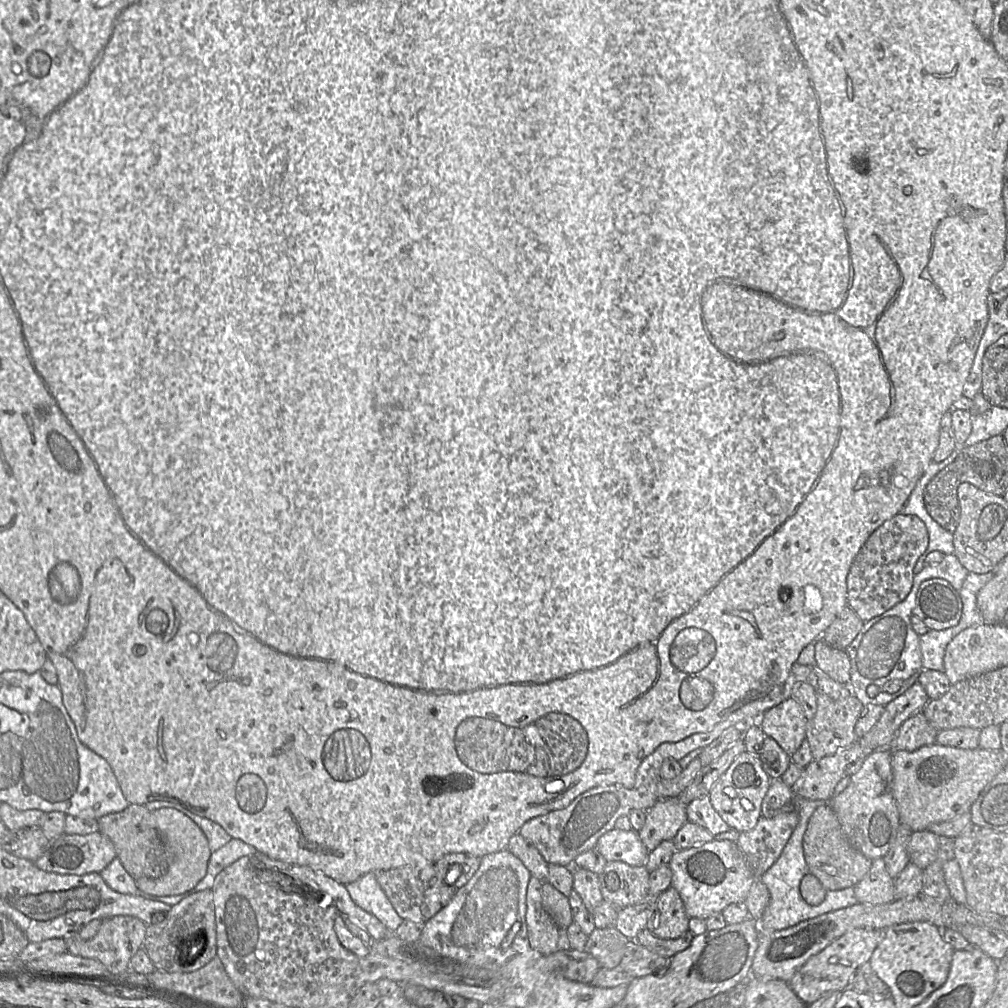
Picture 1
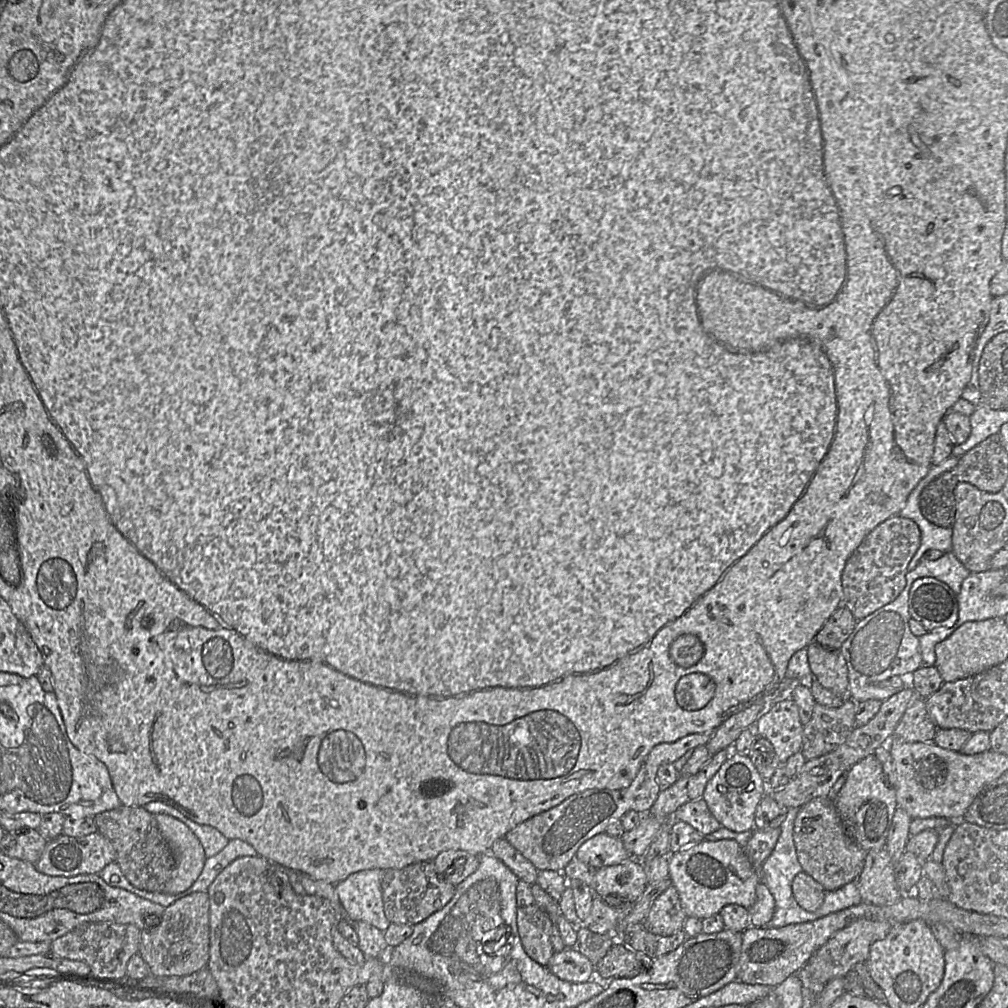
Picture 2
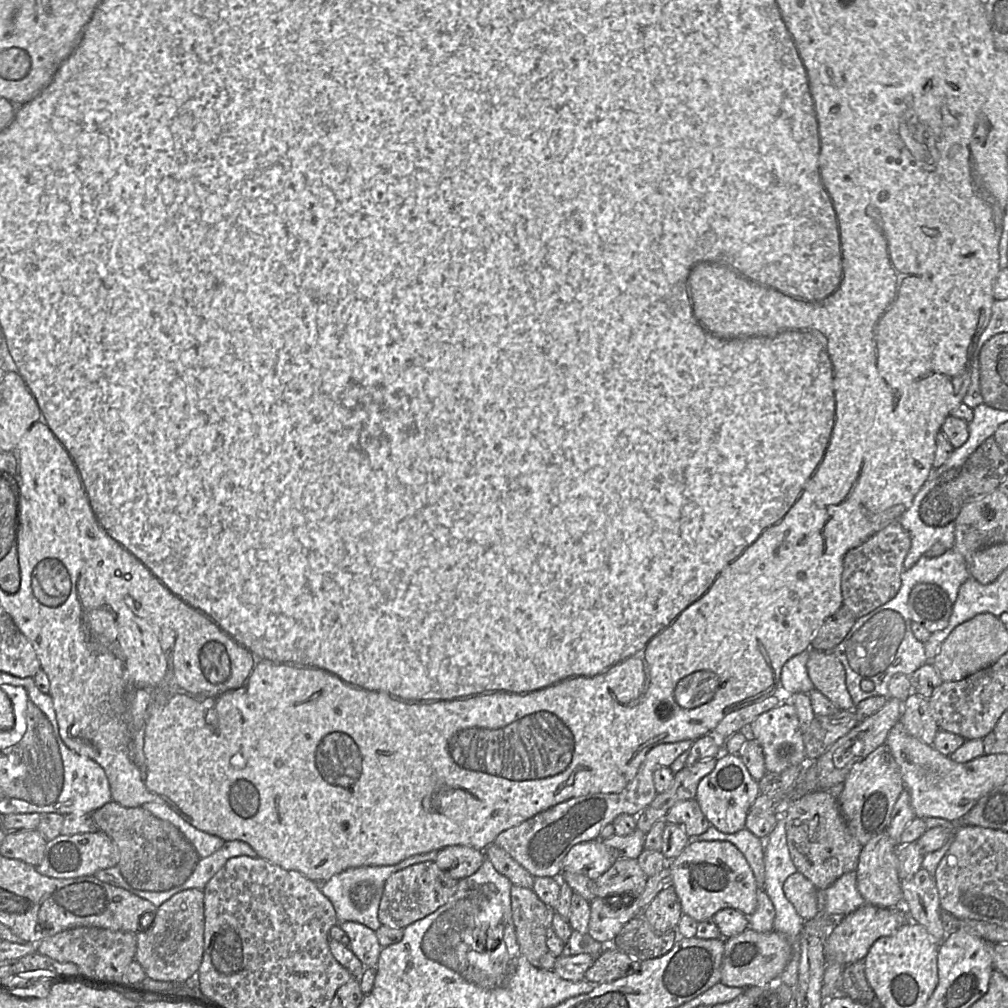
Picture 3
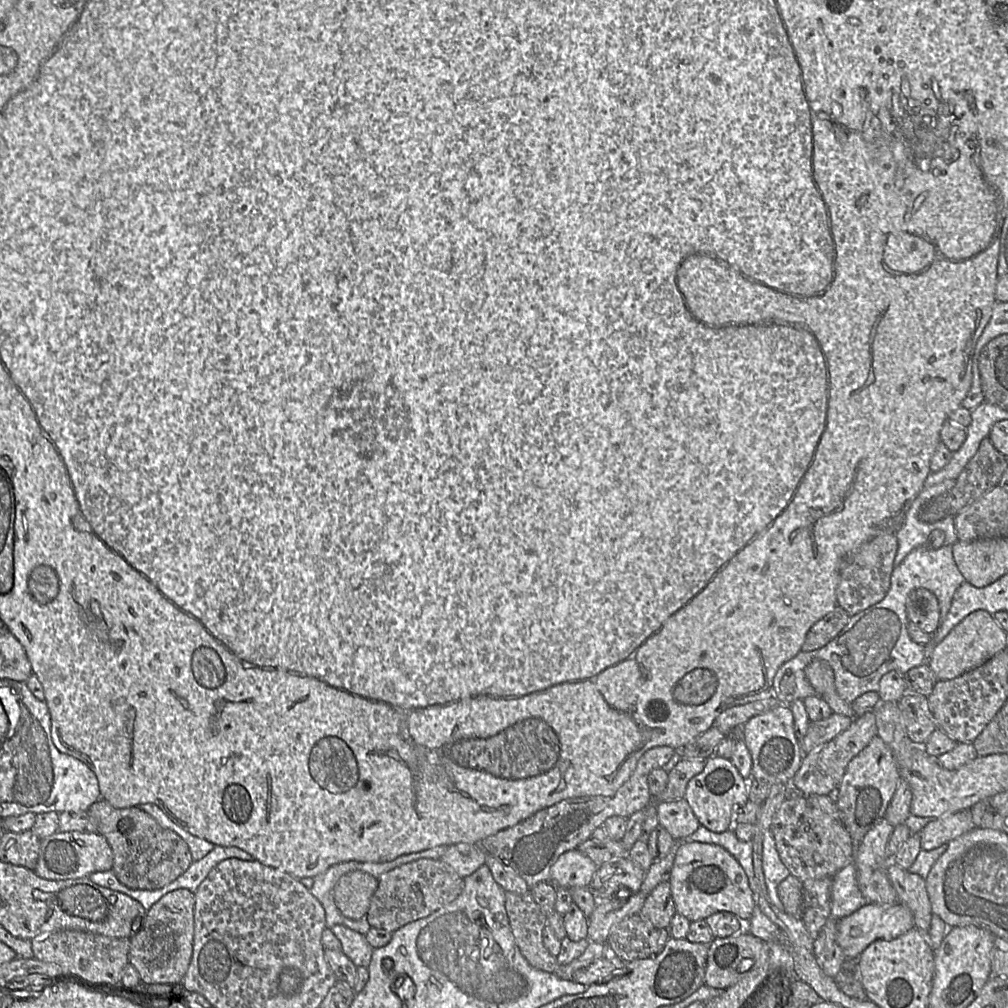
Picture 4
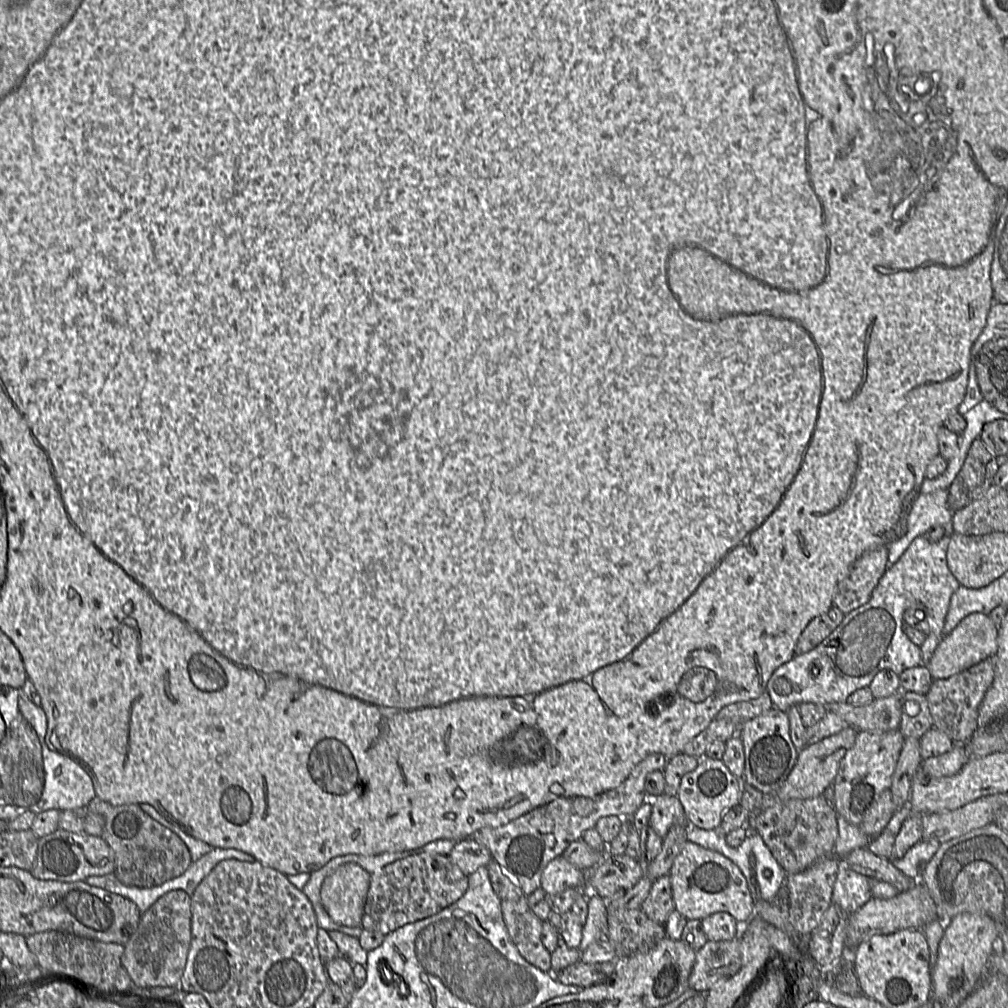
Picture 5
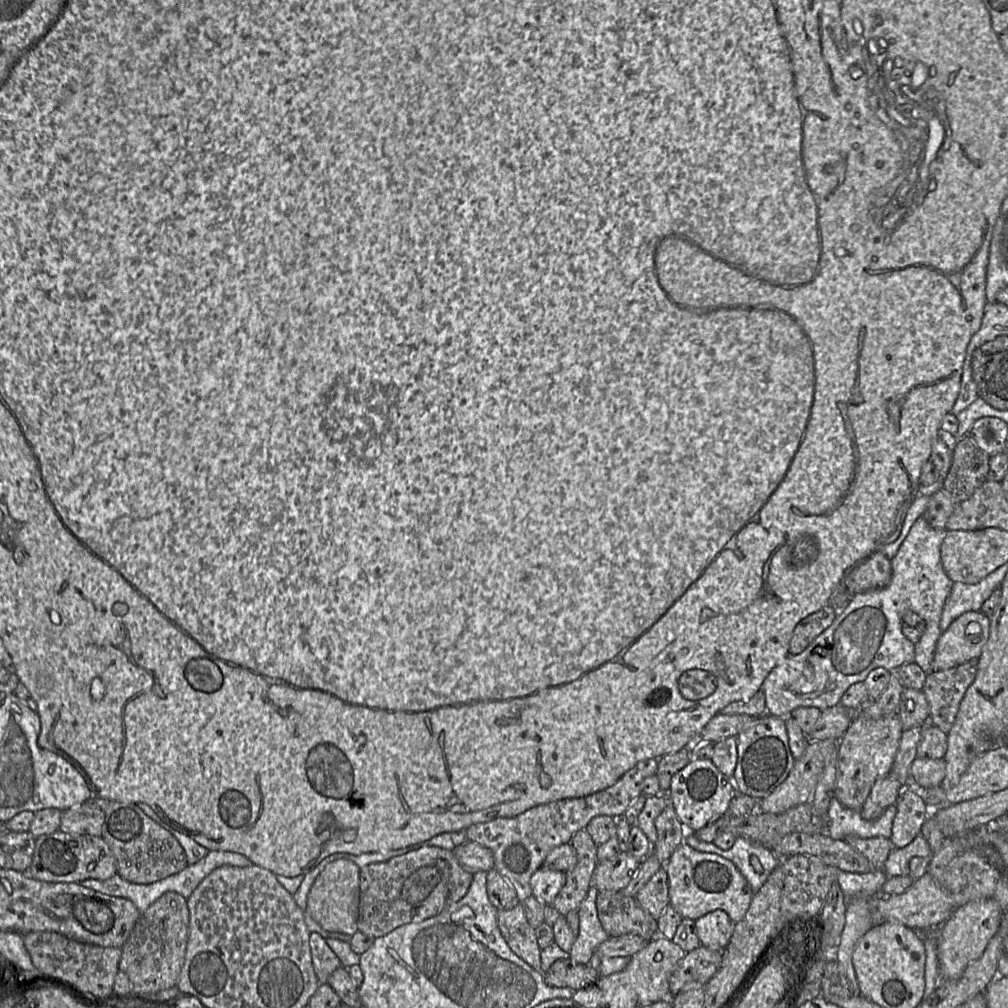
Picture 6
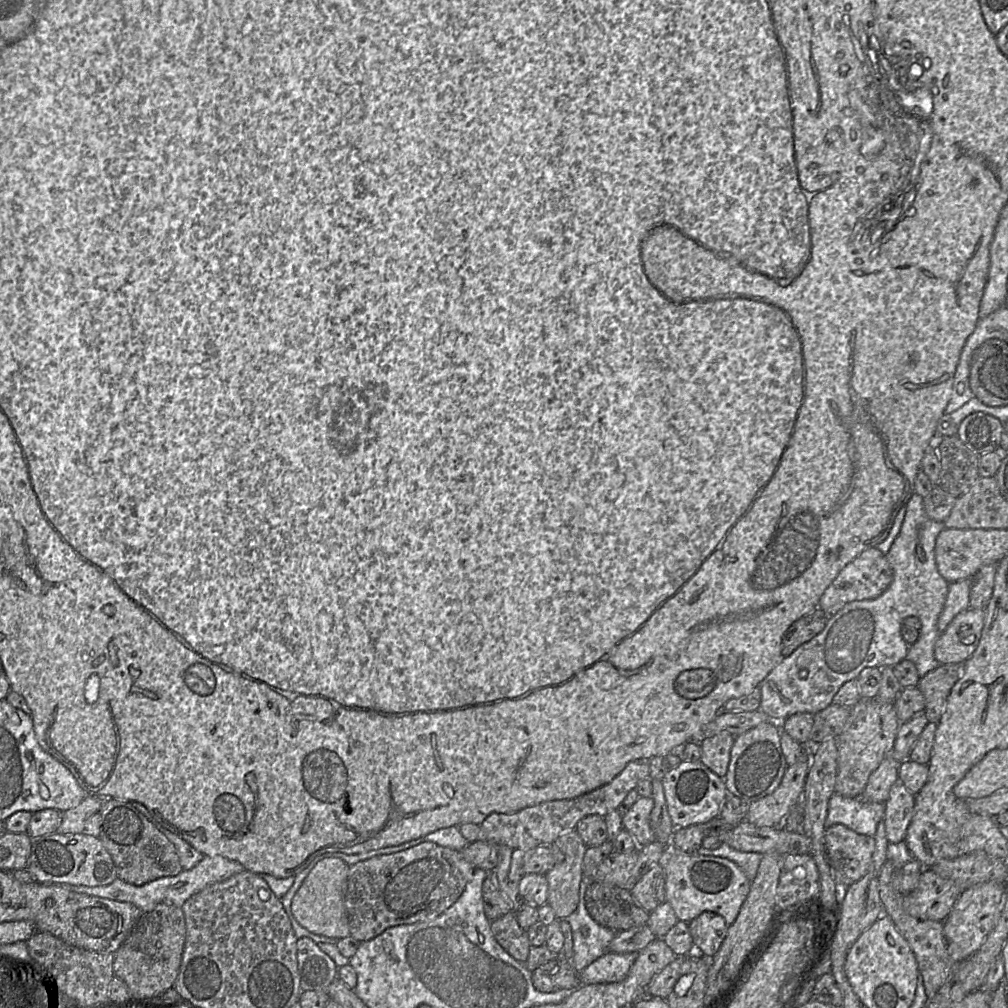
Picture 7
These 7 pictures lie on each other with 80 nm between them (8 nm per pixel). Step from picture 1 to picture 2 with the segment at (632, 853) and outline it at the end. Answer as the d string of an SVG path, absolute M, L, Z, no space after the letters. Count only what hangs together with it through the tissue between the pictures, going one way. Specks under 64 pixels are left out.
M605 832L584 842L577 850L575 858L596 869L635 859L625 849L620 837L612 837Z

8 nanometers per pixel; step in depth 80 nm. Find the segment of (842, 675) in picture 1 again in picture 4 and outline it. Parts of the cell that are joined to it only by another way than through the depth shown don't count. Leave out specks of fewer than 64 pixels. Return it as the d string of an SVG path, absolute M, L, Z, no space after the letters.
M814 660L805 670L806 677L812 687L829 705L833 713L841 714L850 718L856 718L851 703L843 700L837 693L835 677L831 666L824 660Z

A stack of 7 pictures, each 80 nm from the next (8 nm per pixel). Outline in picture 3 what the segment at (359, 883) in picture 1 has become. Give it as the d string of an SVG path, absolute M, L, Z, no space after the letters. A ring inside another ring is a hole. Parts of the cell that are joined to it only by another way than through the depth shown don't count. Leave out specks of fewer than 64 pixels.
M431 851L424 854L418 854L411 857L408 857L397 864L388 865L388 866L359 866L354 868L348 868L340 873L333 875L330 879L325 882L320 883L321 892L330 900L332 903L336 917L339 922L352 921L361 923L368 928L376 931L381 927L381 923L378 920L378 908L381 901L384 884L387 878L394 872L401 870L405 867L408 867L413 864L417 864L423 861L434 861L437 857L438 851ZM360 882L372 882L375 886L375 896L371 903L365 909L357 909L350 898L350 891L352 887Z

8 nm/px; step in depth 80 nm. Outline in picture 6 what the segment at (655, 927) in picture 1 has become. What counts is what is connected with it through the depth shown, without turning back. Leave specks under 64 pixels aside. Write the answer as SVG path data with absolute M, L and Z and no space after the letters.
M665 865L650 878L634 897L654 919L658 919L669 905L668 876Z

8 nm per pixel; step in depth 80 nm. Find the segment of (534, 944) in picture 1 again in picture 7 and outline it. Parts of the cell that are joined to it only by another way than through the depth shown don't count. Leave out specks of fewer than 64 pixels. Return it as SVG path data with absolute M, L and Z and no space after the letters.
M509 912L491 922L491 931L497 942L517 961L525 963L531 943L527 931L523 930L515 912Z

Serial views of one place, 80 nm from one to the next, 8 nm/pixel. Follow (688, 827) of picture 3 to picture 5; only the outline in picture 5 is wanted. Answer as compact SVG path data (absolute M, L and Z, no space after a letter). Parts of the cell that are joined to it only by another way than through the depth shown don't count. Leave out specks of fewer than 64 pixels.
M661 794L651 800L649 827L664 838L673 825L687 826L684 808L677 796Z

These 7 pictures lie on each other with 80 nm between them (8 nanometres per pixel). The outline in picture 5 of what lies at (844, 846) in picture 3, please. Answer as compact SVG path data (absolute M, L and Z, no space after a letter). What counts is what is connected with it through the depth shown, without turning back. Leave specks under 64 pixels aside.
M775 794L764 795L763 805L757 813L753 829L787 874L802 872L817 861L834 856L838 814L823 796L780 801Z

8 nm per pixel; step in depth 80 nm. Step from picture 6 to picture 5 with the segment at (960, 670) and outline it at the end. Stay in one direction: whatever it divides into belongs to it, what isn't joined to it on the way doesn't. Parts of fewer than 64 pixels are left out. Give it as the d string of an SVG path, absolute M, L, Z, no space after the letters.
M995 655L945 679L934 679L926 694L933 727L945 732L955 744L966 744L978 729L978 708L995 674Z

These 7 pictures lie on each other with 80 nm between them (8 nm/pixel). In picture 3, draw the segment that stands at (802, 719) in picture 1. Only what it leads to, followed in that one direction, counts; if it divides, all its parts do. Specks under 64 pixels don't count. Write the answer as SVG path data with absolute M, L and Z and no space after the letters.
M785 700L778 706L759 715L745 731L762 747L767 773L781 774L791 766L803 766L807 763L803 733L795 706Z

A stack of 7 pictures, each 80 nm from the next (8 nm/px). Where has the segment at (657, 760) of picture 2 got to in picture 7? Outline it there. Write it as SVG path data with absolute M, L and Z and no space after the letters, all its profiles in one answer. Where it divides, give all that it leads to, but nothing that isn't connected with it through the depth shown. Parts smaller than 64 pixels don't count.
M649 760L632 761L611 782L576 798L547 801L511 814L492 813L481 823L461 824L458 828L470 843L486 841L498 847L498 864L493 871L503 897L510 905L510 912L516 912L524 904L519 893L519 883L525 875L525 855L536 847L553 845L561 835L575 830L578 822L586 816L604 817L617 810L627 794L636 788L639 781L649 778L649 775Z

